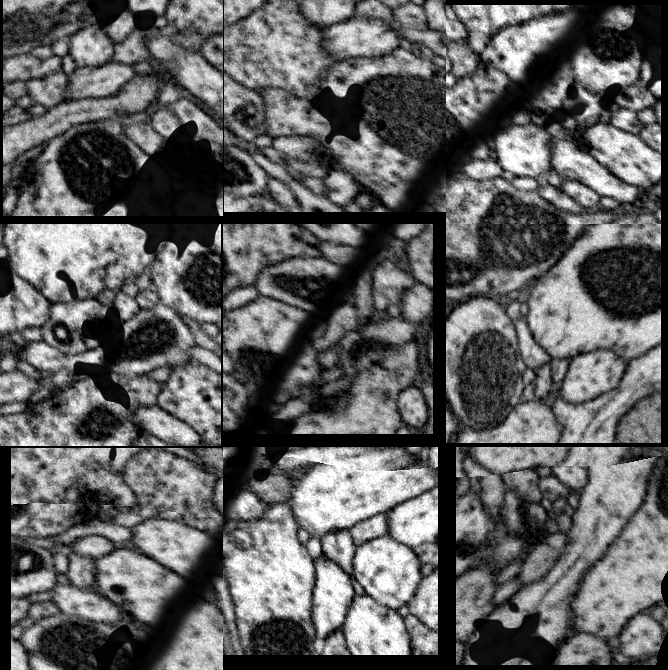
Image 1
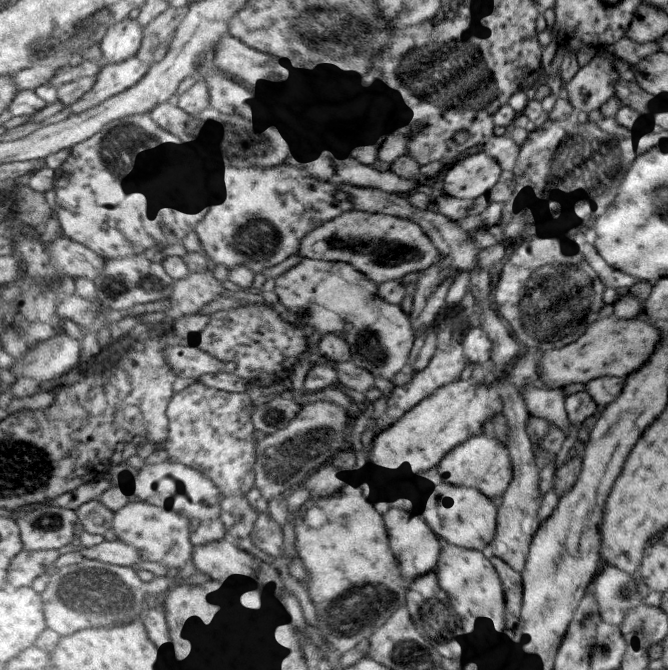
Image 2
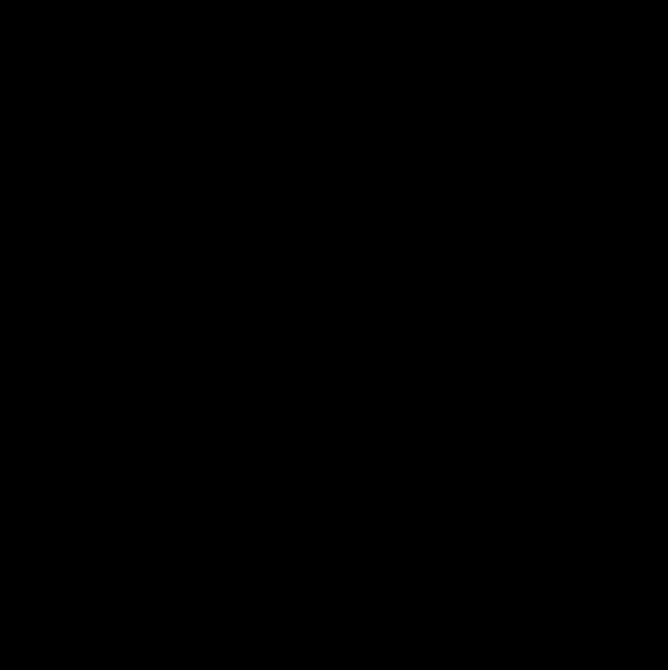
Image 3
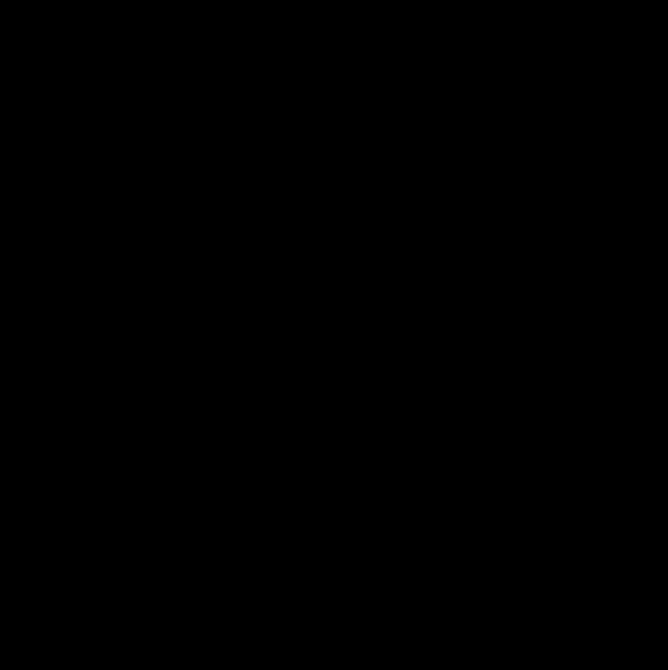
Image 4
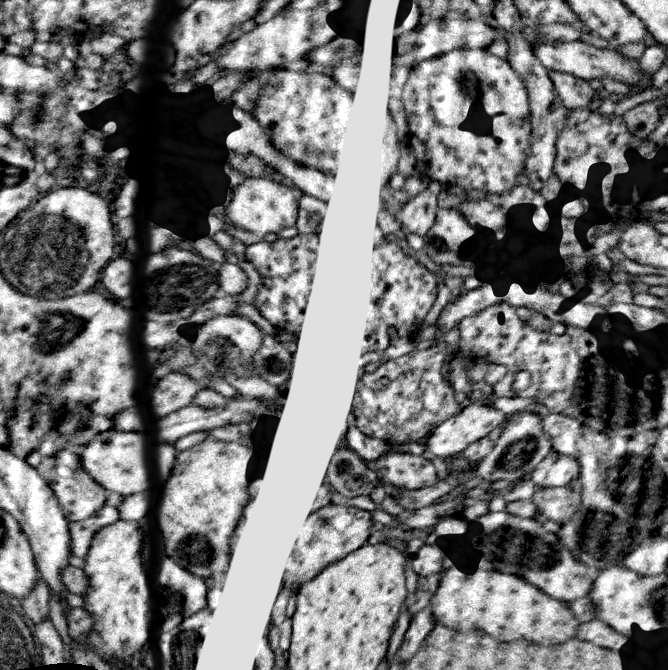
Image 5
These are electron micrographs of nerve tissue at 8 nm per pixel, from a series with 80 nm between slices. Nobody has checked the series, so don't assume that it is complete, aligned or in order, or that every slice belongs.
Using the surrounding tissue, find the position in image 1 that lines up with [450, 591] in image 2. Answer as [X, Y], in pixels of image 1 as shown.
[360, 649]

